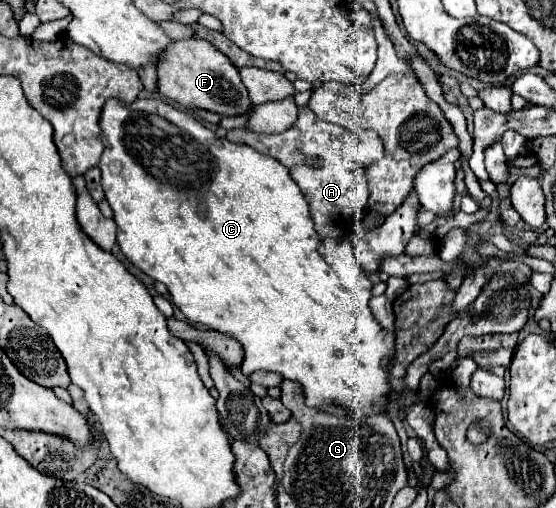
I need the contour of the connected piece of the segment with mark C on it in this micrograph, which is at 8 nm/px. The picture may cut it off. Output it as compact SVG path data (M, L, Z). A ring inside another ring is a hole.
M108 99L108 103L102 109L100 131L102 131L100 141L104 143L104 153L102 153L98 167L102 171L102 189L104 189L106 201L110 203L110 207L114 211L114 221L116 221L116 229L118 229L116 231L118 245L120 245L122 253L138 269L142 269L146 275L150 275L156 281L162 281L168 287L172 303L182 311L182 315L188 321L206 325L220 333L230 331L232 335L236 335L236 339L244 345L244 363L242 363L240 371L246 377L252 375L254 371L276 371L284 379L298 381L304 387L306 405L310 405L310 407L316 407L322 403L336 403L336 405L346 405L352 411L360 411L362 415L370 415L374 411L384 411L386 395L390 391L388 363L394 355L394 337L390 333L386 333L370 313L368 301L370 301L372 293L370 293L371 289L367 288L370 279L366 275L369 273L366 273L366 269L356 259L356 241L360 239L360 235L364 231L372 231L372 229L366 230L363 226L362 231L354 232L353 230L350 235L344 235L344 237L318 239L318 235L312 227L312 213L308 211L308 201L304 199L304 195L300 195L300 187L296 187L296 183L292 183L292 177L288 175L288 169L282 163L278 163L276 159L272 159L268 155L260 155L256 149L252 149L248 145L240 145L240 143L234 145L228 139L216 137L216 133L212 129L204 127L192 115L188 115L180 109L174 109L166 101L136 99L134 103L128 105L128 103L120 103L120 99ZM148 117L160 117L160 127L154 125Z

